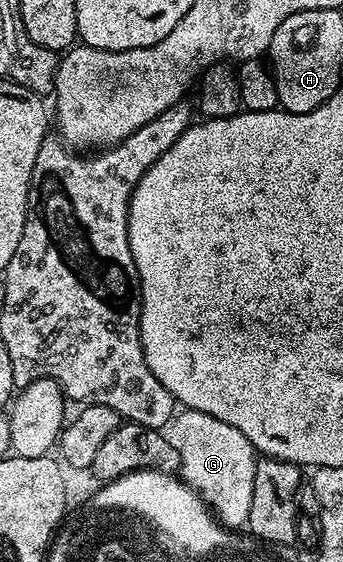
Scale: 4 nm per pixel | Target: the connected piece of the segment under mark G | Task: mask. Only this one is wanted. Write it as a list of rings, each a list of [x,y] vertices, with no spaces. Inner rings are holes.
[[[182,409],[168,424],[168,438],[172,449],[180,453],[181,481],[197,492],[223,528],[245,528],[252,509],[252,489],[256,485],[259,460],[248,437],[244,437],[240,429],[228,425],[228,421],[218,421],[208,413]]]

